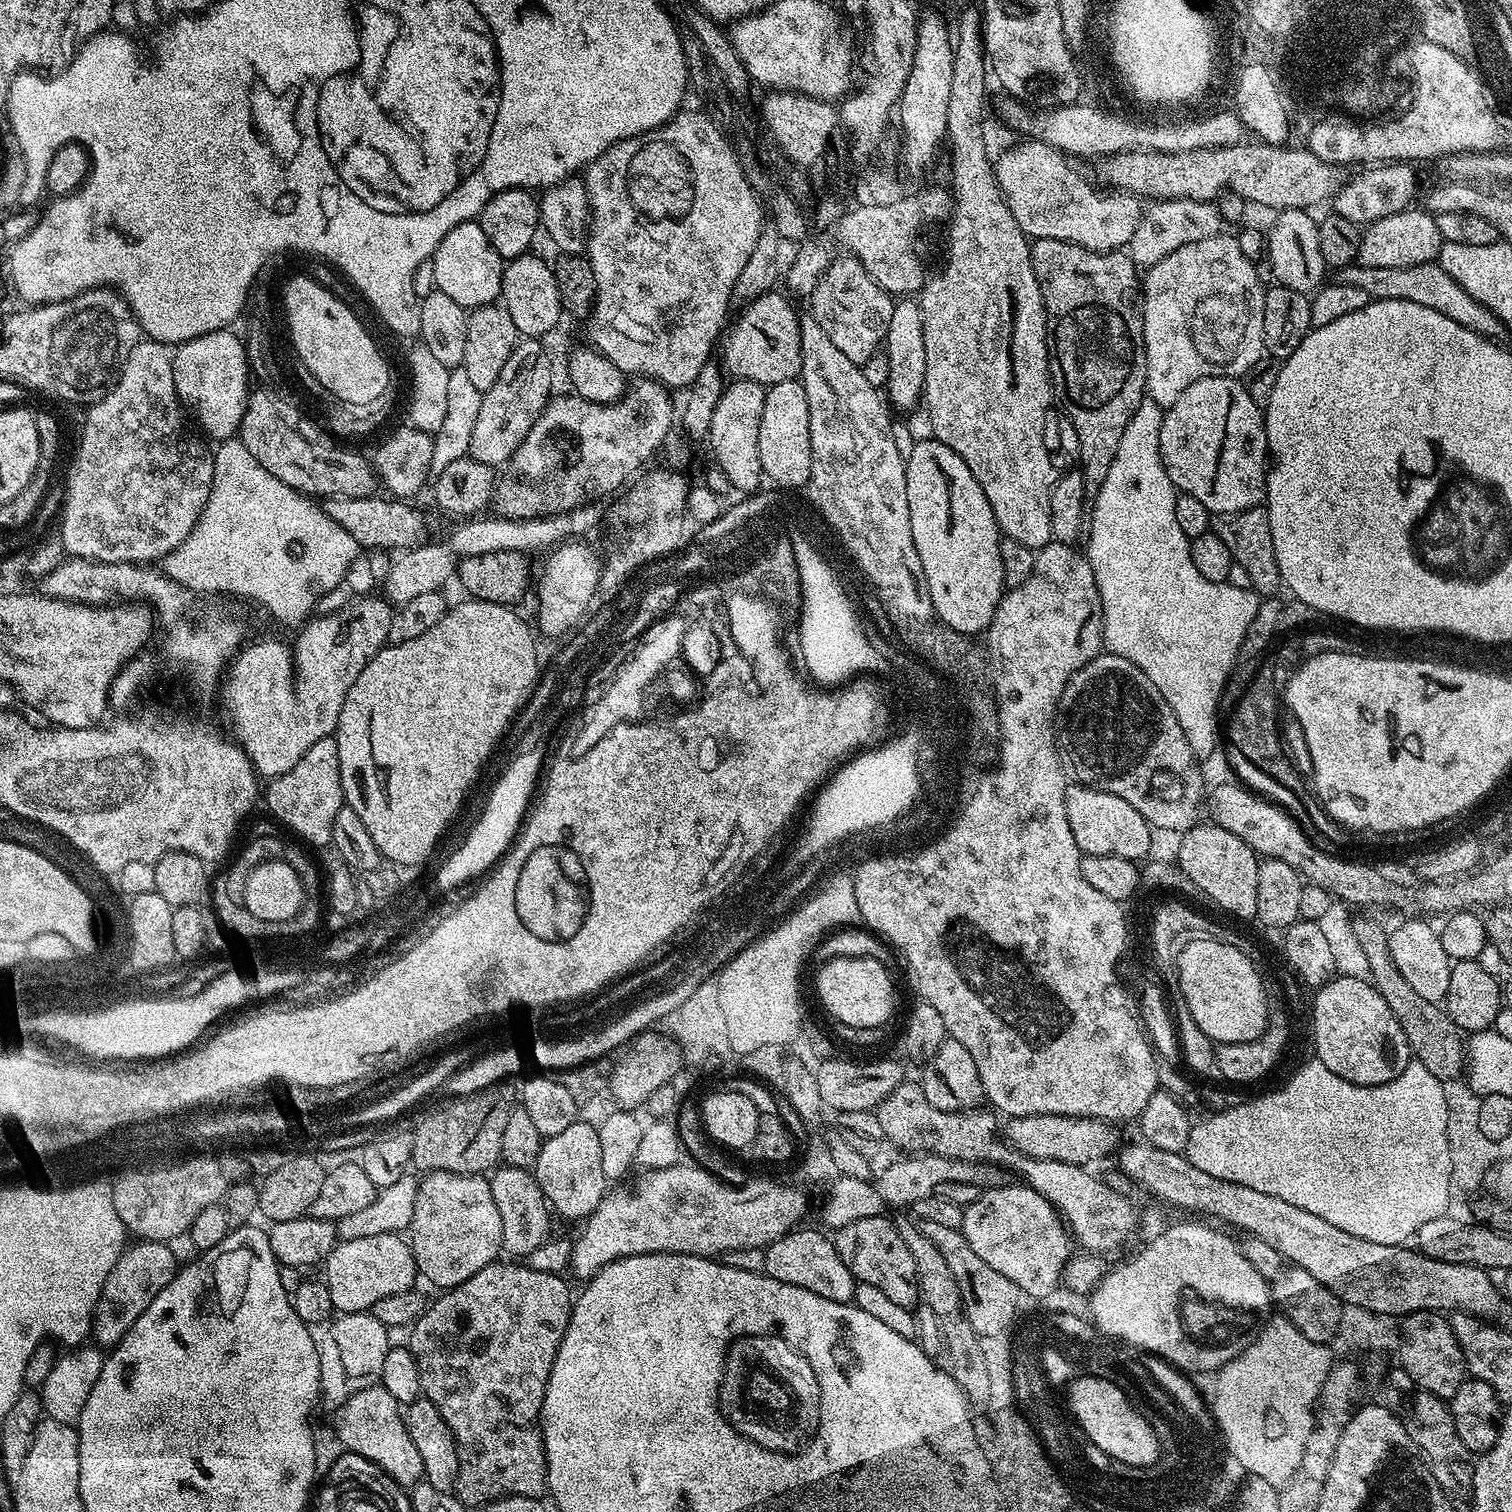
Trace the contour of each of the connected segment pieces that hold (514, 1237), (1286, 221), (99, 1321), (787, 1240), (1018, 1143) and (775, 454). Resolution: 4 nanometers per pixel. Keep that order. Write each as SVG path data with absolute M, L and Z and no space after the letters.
M497 1167L491 1173L490 1183L494 1203L497 1204L498 1214L502 1218L503 1251L509 1252L512 1255L509 1257L512 1258L525 1258L550 1239L554 1216L549 1202L542 1194L535 1175L527 1168Z
M1286 208L1275 213L1276 221L1266 232L1266 261L1272 267L1277 285L1290 290L1311 294L1325 283L1326 265L1318 243L1318 220L1303 208Z
M145 1240L134 1244L133 1248L132 1245L125 1247L124 1253L116 1260L114 1270L110 1270L92 1315L91 1339L104 1350L115 1348L130 1326L134 1326L142 1310L146 1310L146 1306L166 1290L166 1286L170 1286L178 1271L178 1261L167 1243Z
M800 1226L787 1232L764 1249L764 1275L778 1278L778 1282L786 1282L790 1286L802 1286L802 1290L810 1290L810 1294L818 1294L818 1298L826 1298L830 1302L849 1303L856 1294L856 1277L850 1274L846 1262L842 1262L838 1254L835 1243L829 1237L827 1240L823 1231L815 1232L812 1228L804 1227Z
M1038 1114L1037 1116L1014 1116L1007 1121L1008 1125L1003 1125L1002 1136L1005 1141L1014 1149L1015 1152L1021 1152L1024 1156L1029 1156L1035 1160L1053 1160L1054 1162L1070 1162L1071 1164L1079 1164L1081 1166L1092 1166L1095 1160L1100 1160L1103 1156L1108 1156L1117 1151L1121 1147L1122 1139L1118 1133L1117 1125L1109 1124L1107 1120L1091 1120L1090 1118L1082 1118L1081 1116L1059 1116L1058 1114Z
M799 379L787 380L771 385L766 391L766 407L762 409L762 426L758 426L758 458L762 462L762 473L769 481L779 484L784 490L795 490L802 485L807 485L811 478L811 446L810 446L810 415L804 391Z

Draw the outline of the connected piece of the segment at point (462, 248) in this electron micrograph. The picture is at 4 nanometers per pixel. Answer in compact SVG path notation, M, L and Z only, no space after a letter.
M467 220L454 226L454 230L450 230L450 234L446 234L446 238L442 238L442 242L436 247L431 262L434 266L435 291L447 294L465 310L481 308L500 300L506 262L500 257L498 250L490 246L490 238L482 234L482 226L476 220Z

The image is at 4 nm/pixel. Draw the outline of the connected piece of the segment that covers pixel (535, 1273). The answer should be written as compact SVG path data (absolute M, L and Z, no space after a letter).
M508 1262L512 1264L487 1264L474 1278L466 1278L458 1286L441 1291L436 1301L425 1307L424 1313L411 1325L407 1333L406 1346L414 1354L414 1362L418 1362L418 1378L420 1379L420 1390L423 1399L434 1402L438 1406L438 1414L446 1418L446 1426L454 1434L454 1442L458 1446L458 1478L454 1494L469 1509L479 1509L481 1504L499 1500L501 1496L535 1496L543 1497L546 1492L546 1481L548 1479L548 1463L544 1453L544 1434L541 1428L540 1411L546 1394L546 1382L550 1378L550 1370L554 1366L554 1358L560 1349L562 1338L568 1329L568 1323L572 1317L572 1306L574 1303L574 1292L568 1289L568 1284L563 1275L547 1273L541 1270L528 1268L524 1262Z

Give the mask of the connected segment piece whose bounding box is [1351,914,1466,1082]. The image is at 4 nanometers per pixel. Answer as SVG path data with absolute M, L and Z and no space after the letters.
M1360 914L1360 917L1357 915L1353 919L1351 929L1355 940L1366 954L1372 987L1378 990L1378 994L1382 994L1394 1018L1398 1018L1398 1026L1402 1026L1402 1034L1406 1034L1406 1042L1410 1046L1415 1063L1426 1066L1426 1070L1430 1070L1430 1074L1434 1074L1434 1078L1438 1078L1441 1082L1455 1081L1459 1077L1456 1075L1459 1072L1461 1075L1466 1068L1466 1046L1461 1033L1441 1005L1426 1002L1426 998L1418 995L1414 986L1410 986L1406 978L1402 978L1398 968L1394 966L1394 960L1390 958L1390 942L1386 928L1378 921L1367 920L1364 916L1367 915Z

